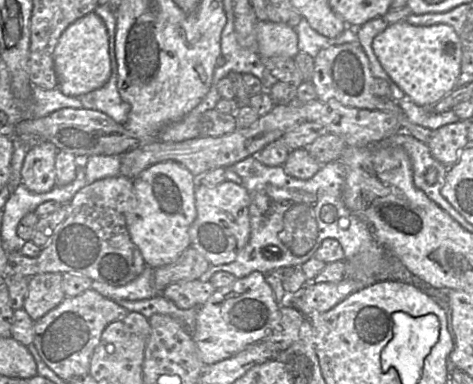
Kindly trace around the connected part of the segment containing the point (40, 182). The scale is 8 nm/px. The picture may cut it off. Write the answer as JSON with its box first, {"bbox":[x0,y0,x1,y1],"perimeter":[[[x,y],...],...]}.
{"bbox":[22,141,58,193],"perimeter":[[[42,141],[28,148],[24,158],[22,183],[33,193],[46,193],[56,186],[55,158],[58,148]]]}

